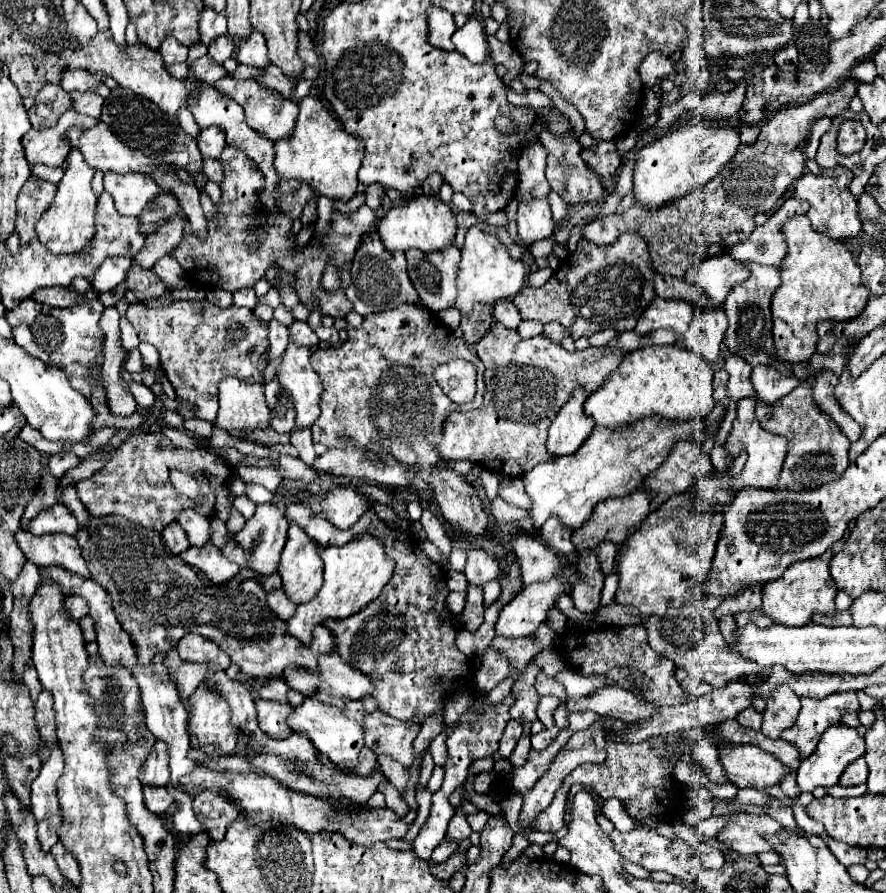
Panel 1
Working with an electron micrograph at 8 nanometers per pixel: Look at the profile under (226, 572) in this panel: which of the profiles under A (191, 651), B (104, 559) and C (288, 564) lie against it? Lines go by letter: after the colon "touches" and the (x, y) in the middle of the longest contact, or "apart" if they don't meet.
A: apart
B: touches (187, 563)
C: apart

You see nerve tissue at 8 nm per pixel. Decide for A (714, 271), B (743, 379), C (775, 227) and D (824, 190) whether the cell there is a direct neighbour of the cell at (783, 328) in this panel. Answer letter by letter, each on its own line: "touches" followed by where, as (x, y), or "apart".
A: apart
B: apart
C: touches (785, 239)
D: touches (820, 230)

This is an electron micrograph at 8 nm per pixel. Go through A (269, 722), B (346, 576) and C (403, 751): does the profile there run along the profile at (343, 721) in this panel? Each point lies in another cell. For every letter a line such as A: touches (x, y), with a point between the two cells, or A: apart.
A: touches (287, 719)
B: apart
C: touches (362, 729)

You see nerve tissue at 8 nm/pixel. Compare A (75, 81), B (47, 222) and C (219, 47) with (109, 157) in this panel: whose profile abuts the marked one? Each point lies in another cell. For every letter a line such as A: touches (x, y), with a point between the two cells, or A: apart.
A: apart
B: touches (83, 159)
C: apart

